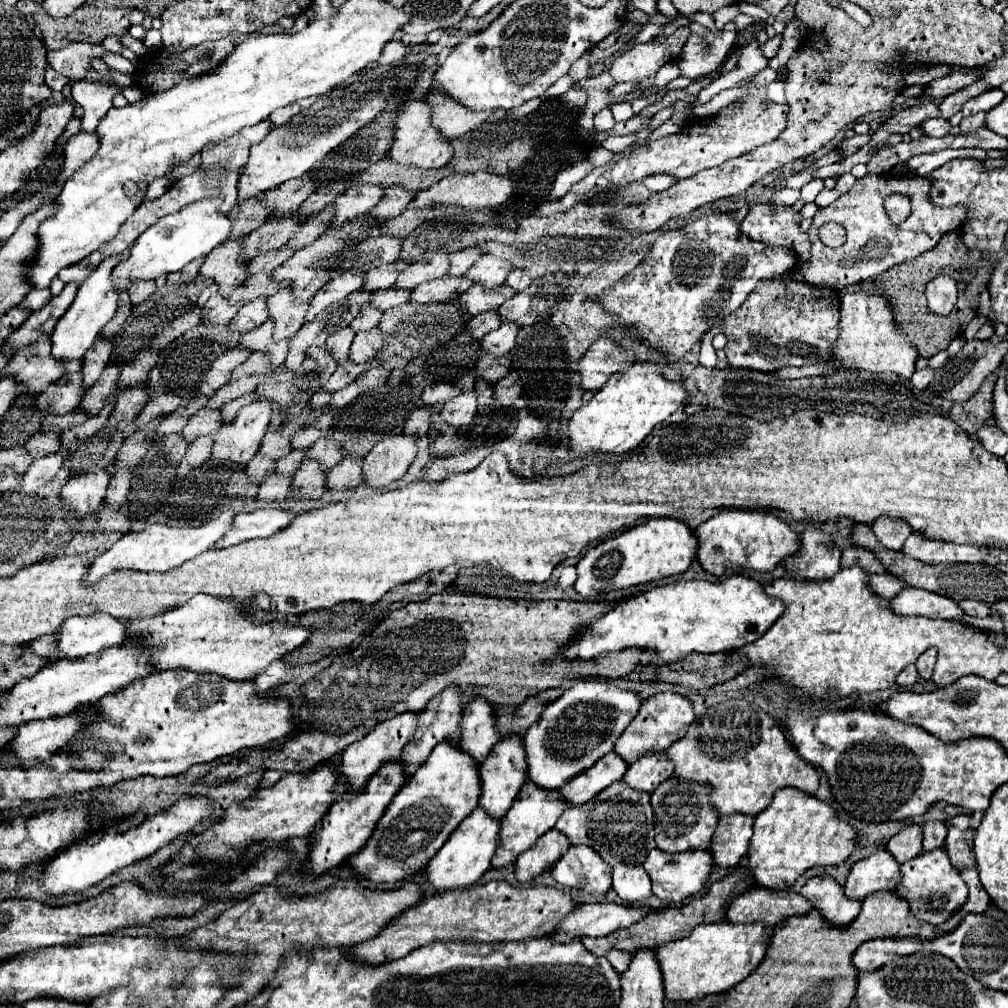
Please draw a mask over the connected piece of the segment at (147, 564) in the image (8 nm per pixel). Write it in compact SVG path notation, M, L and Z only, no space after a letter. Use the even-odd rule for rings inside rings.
M226 510L216 520L210 520L200 526L176 528L176 526L168 526L168 524L152 524L142 532L128 532L108 552L104 552L102 556L98 556L94 560L94 564L90 566L90 574L84 578L84 582L92 584L92 582L100 580L104 574L114 572L114 570L124 570L124 568L144 570L144 572L166 572L170 568L176 568L176 566L184 564L186 560L196 558L198 554L204 554L206 550L214 548L214 544L228 530L232 530L234 518L236 518L236 514L232 510Z

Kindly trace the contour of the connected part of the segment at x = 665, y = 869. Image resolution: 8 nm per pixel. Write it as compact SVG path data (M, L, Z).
M654 848L650 850L644 862L644 868L648 870L650 880L652 880L652 892L666 904L680 904L680 900L704 890L708 876L714 868L714 860L712 860L710 850L690 850L690 852L686 850L682 854L666 854Z

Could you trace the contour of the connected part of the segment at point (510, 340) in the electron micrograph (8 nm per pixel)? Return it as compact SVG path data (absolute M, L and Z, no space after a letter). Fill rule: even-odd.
M504 322L496 332L490 332L482 338L482 348L494 356L504 356L514 348L518 332L520 332L518 324Z

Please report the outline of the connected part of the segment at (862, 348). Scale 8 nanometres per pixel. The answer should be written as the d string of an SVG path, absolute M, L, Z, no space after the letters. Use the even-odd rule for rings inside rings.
M844 292L840 300L840 336L834 346L834 362L844 368L856 368L866 372L894 372L904 378L912 378L916 370L918 350L910 342L908 334L904 334L894 320L894 312L890 302L880 294L866 292Z

